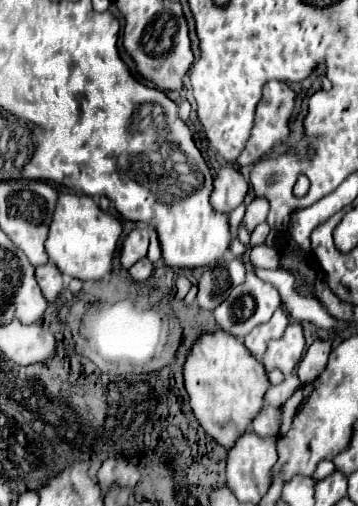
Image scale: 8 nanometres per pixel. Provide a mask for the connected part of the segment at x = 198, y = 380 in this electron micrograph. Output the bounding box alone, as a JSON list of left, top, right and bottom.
[183,329,269,449]

